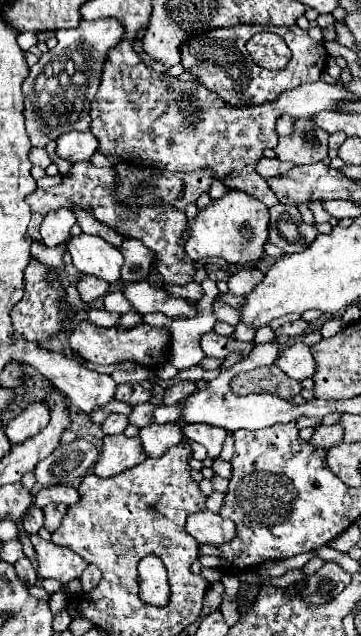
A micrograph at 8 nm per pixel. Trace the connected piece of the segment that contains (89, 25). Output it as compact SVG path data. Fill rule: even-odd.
M117 18L81 20L77 28L55 32L59 44L53 50L41 54L39 62L31 68L27 82L23 84L27 134L33 146L45 146L49 140L71 130L89 130L89 110L101 84L103 64L107 62L109 50L121 42L123 32L125 26Z

